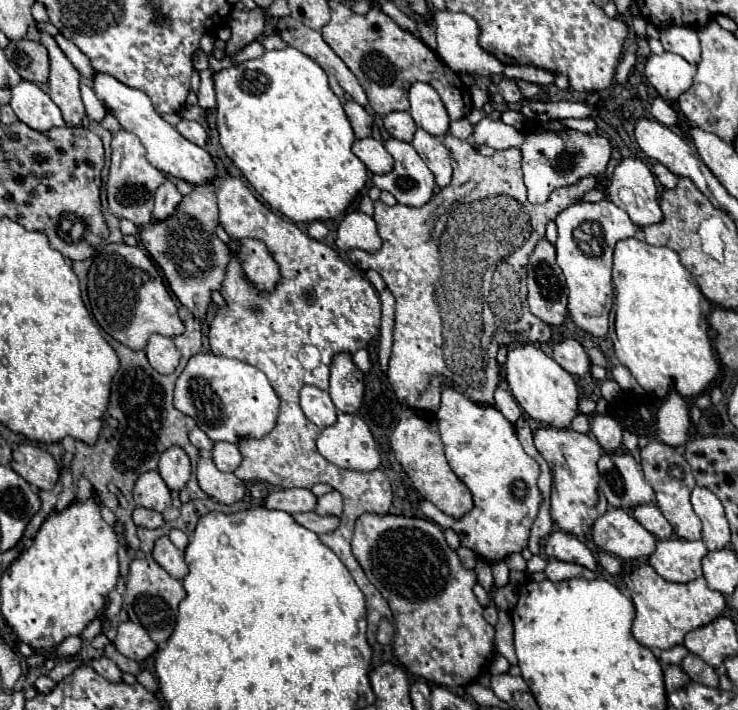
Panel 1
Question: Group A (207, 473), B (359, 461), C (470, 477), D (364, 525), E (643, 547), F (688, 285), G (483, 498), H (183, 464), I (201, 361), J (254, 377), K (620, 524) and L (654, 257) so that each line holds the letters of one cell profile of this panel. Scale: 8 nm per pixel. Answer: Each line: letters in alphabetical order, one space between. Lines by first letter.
A
B
C G
D
E K
F L
H
I J

